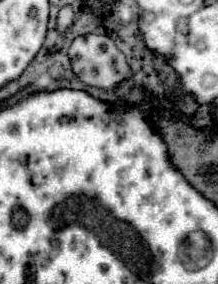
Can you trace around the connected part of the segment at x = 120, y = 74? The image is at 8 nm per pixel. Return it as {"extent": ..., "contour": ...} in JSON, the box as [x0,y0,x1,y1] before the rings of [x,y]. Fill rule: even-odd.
{"extent":[69,36,129,90],"contour":[[[79,36],[69,48],[73,72],[89,86],[113,90],[113,86],[129,76],[125,56],[117,50],[109,36]]]}

